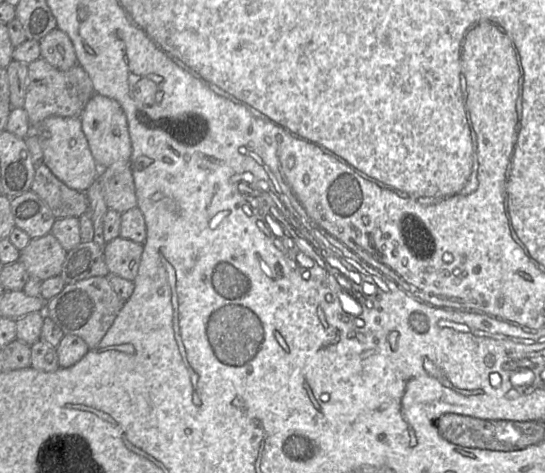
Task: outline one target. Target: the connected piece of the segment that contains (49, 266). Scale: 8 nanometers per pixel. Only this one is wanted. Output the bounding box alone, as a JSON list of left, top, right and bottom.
[19,233,66,281]

